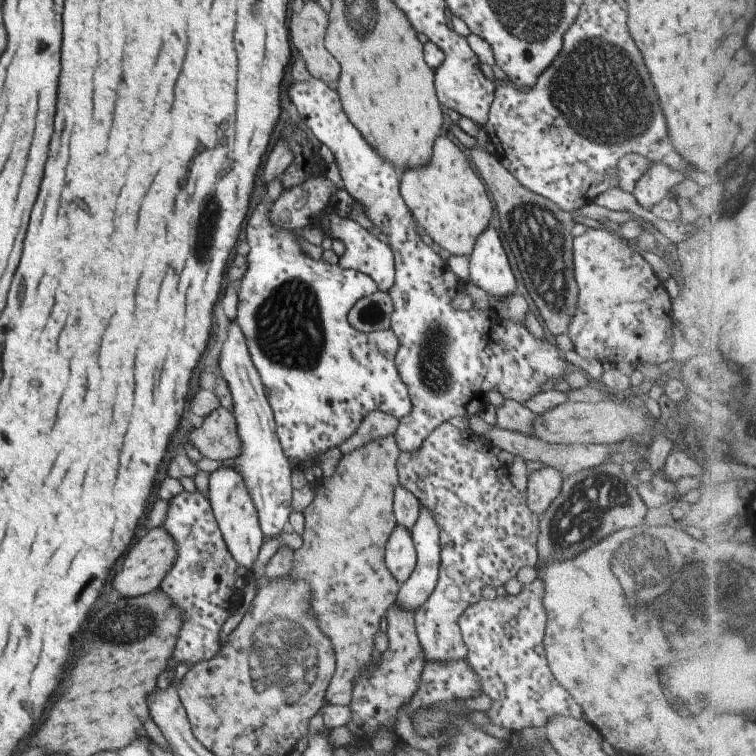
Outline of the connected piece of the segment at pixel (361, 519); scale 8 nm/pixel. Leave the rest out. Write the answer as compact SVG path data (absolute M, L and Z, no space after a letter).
M395 436L367 442L364 446L344 453L330 479L316 488L312 504L303 512L305 530L303 543L294 551L293 567L288 576L293 580L306 579L311 586L311 607L319 620L319 627L333 642L335 671L327 686L325 704L334 706L350 705L355 681L369 665L373 664L372 652L375 636L382 618L387 615L391 604L397 600L401 583L388 570L385 563L385 546L397 520L393 509L395 488L399 484L397 460L400 450Z

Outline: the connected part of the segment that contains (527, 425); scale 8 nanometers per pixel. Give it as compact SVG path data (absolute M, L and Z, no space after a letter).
M508 400L502 408L496 411L496 418L496 427L534 437L533 426L536 415L528 407Z

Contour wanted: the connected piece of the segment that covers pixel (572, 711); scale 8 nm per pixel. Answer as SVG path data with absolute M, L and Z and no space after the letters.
M535 579L525 584L518 595L495 600L482 599L478 604L465 608L459 618L459 627L463 641L468 649L466 658L469 665L480 675L483 694L492 699L492 706L487 710L491 723L508 728L514 734L530 726L543 728L554 715L566 715L575 719L583 718L582 707L575 698L551 674L544 646L544 633L547 627L547 610L543 605L545 584L542 579Z

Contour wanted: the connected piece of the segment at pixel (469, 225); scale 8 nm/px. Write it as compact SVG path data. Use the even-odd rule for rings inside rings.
M442 135L436 138L432 156L426 164L406 169L399 174L400 194L415 218L418 228L434 240L434 245L437 248L445 248L449 255L466 255L469 257L478 235L488 227L490 220L492 220L492 214L494 214L492 202L486 195L487 188L479 174L474 172L470 160L468 160L469 157L448 138L448 135Z

